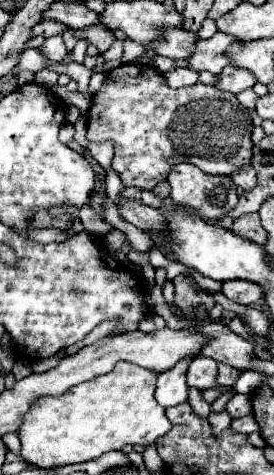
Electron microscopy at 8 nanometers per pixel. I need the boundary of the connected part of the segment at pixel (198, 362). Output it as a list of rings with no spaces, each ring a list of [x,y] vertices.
[[[198,357],[198,359],[192,359],[190,365],[188,365],[188,373],[186,373],[186,381],[188,385],[192,387],[198,387],[200,391],[204,389],[210,389],[210,387],[216,387],[216,361],[210,359],[210,357]]]

